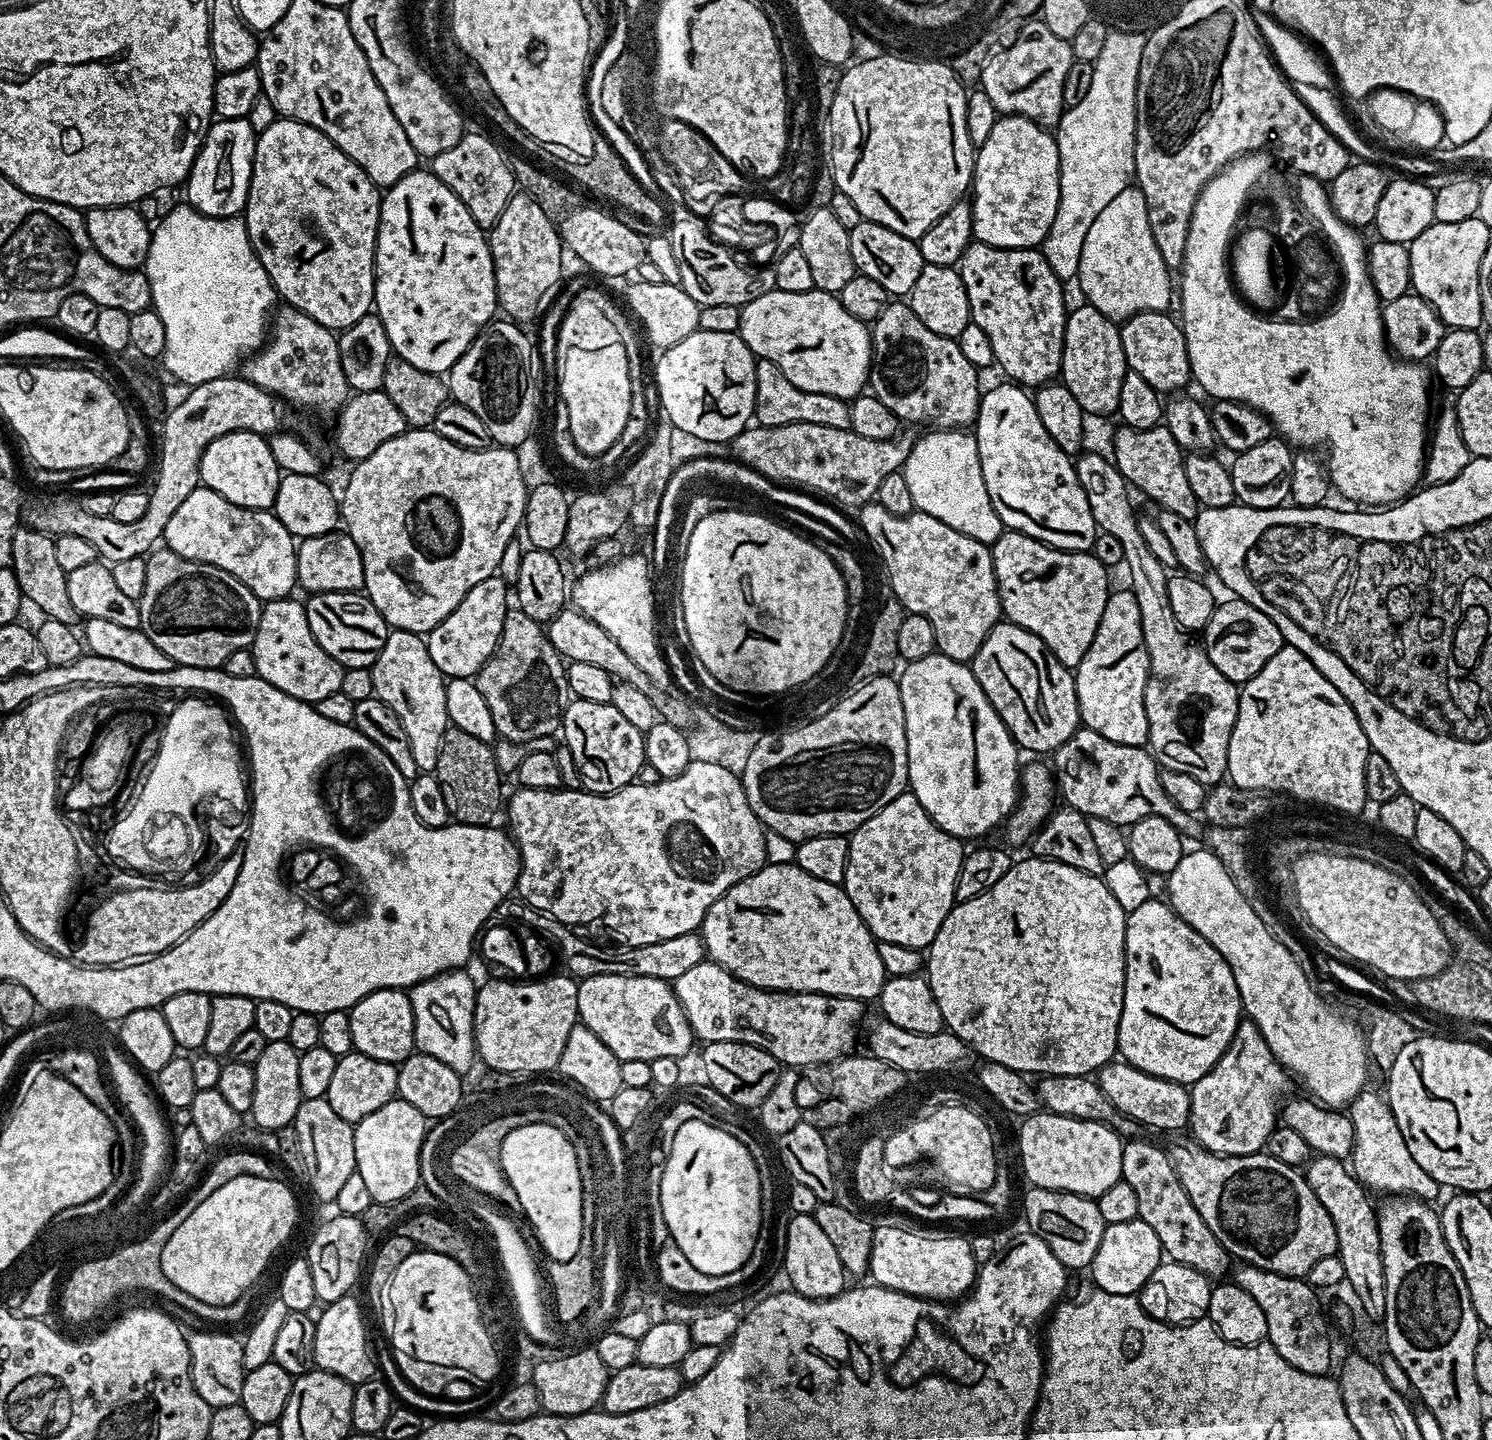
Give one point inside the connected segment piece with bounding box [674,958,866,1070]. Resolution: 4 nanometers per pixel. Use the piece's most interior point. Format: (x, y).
(800, 1029)

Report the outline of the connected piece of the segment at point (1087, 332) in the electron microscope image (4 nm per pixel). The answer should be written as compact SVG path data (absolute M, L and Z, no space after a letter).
M1084 302L1081 305L1081 308L1073 307L1068 313L1059 379L1089 417L1113 415L1118 413L1122 378L1130 370L1122 350L1120 329L1117 321L1099 312L1093 304Z

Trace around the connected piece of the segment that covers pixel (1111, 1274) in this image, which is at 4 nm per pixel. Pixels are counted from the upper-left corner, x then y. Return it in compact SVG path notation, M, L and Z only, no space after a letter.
M1137 1218L1130 1222L1114 1222L1105 1227L1102 1242L1098 1242L1098 1254L1094 1254L1090 1265L1090 1273L1092 1272L1092 1280L1096 1283L1093 1285L1099 1291L1136 1296L1161 1262L1162 1249L1158 1234L1154 1234L1146 1222Z

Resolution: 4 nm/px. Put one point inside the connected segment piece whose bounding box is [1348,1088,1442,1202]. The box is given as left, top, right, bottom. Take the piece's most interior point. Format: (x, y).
(1381, 1161)

